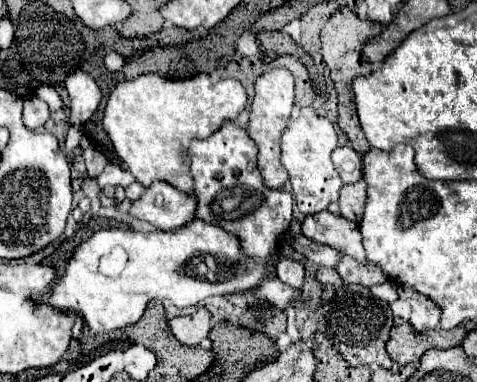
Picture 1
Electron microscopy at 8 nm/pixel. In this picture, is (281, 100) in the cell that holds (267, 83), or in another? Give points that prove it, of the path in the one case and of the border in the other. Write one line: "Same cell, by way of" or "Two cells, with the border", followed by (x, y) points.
Same cell, by way of (273, 91)

